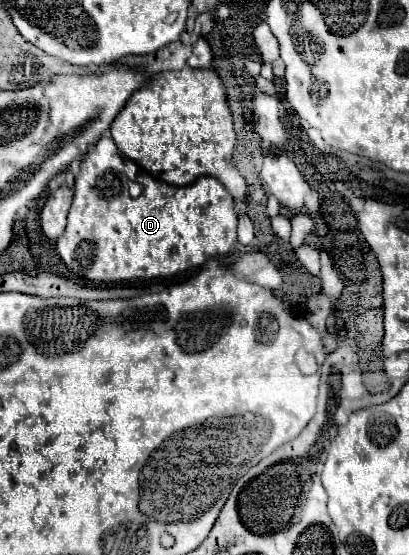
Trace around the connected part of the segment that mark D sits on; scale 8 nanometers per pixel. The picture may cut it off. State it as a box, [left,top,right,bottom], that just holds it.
[55,137,237,283]

